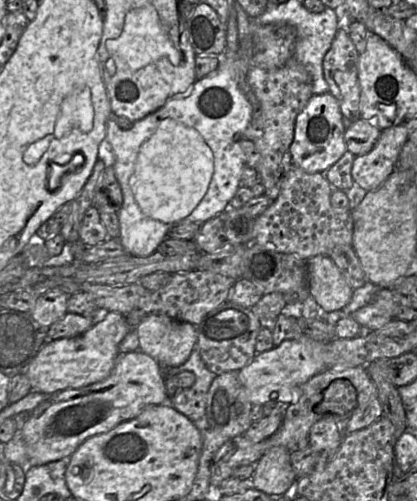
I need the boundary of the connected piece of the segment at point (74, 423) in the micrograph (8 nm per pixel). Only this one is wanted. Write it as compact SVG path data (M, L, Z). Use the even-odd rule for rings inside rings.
M140 350L119 355L111 374L104 380L79 389L66 389L39 404L21 431L27 446L31 466L40 466L68 459L88 438L107 432L118 424L137 417L148 405L168 403L164 369L151 356Z

